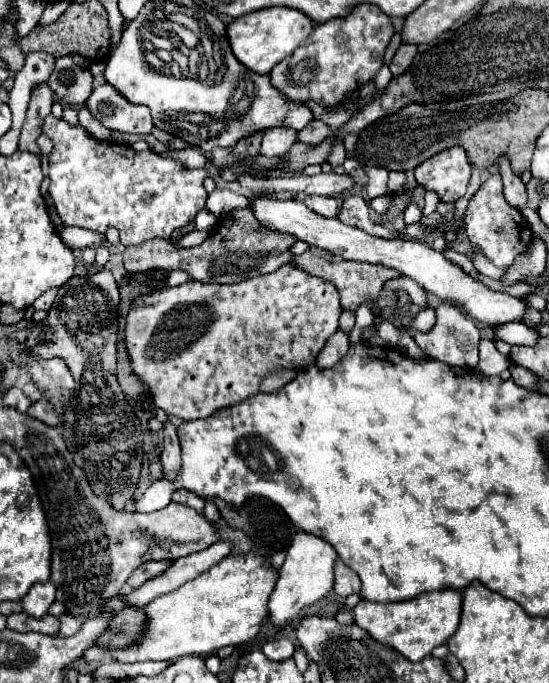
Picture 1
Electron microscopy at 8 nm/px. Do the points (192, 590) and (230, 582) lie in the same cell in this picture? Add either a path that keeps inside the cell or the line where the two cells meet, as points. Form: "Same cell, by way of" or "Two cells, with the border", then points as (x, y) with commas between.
Same cell, by way of (211, 586)

